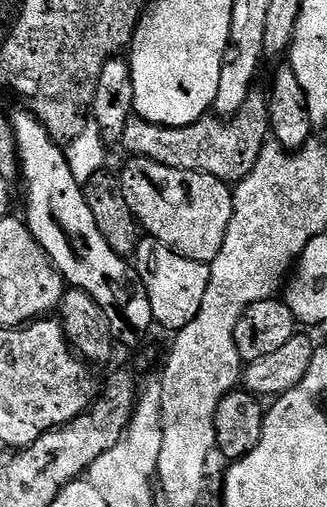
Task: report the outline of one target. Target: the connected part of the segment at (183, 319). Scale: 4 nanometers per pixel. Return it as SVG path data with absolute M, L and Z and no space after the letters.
M144 240L135 252L134 265L146 288L146 296L150 296L152 321L157 327L165 326L171 332L179 332L190 324L190 320L194 320L194 316L198 316L198 308L202 308L202 299L206 296L212 275L209 263L186 260L186 256L178 256L178 252L160 242Z

